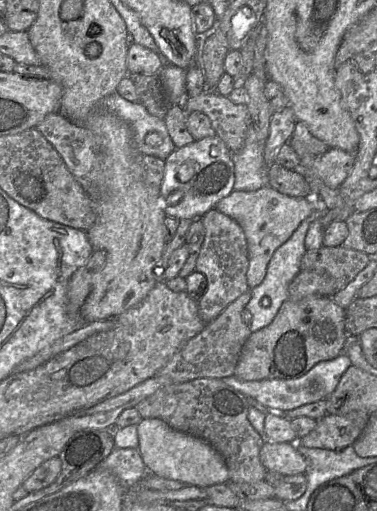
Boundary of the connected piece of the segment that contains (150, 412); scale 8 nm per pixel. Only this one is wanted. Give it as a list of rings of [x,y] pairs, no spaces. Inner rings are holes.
[[[198,378],[194,379],[192,381],[188,381],[185,383],[176,383],[176,384],[168,384],[166,386],[161,387],[158,389],[154,394],[147,397],[140,403],[138,403],[135,406],[136,410],[138,411],[139,415],[142,419],[149,419],[149,418],[158,418],[163,420],[165,423],[167,423],[171,428],[187,433],[190,435],[194,435],[196,437],[199,437],[203,439],[204,441],[211,444],[224,458],[225,463],[227,465],[228,471],[229,471],[229,482],[233,483],[255,483],[261,480],[265,480],[266,475],[266,468],[263,466],[260,460],[260,450],[265,442],[263,437],[254,429],[254,427],[251,425],[251,423],[248,420],[248,410],[249,410],[249,404],[246,399],[246,396],[242,394],[240,391],[234,389],[233,387],[227,385],[223,382],[222,379],[218,378]]]

